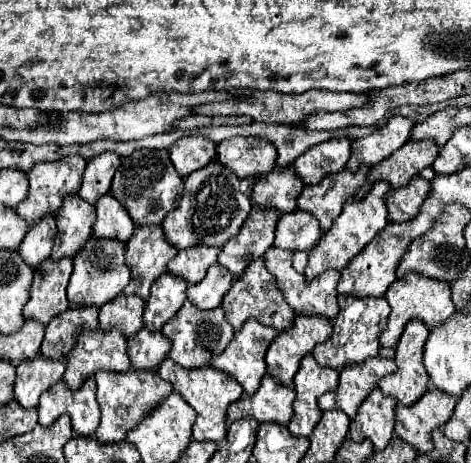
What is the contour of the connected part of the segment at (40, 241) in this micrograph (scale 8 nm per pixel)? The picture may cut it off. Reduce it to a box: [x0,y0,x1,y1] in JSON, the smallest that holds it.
[19,214,57,268]

